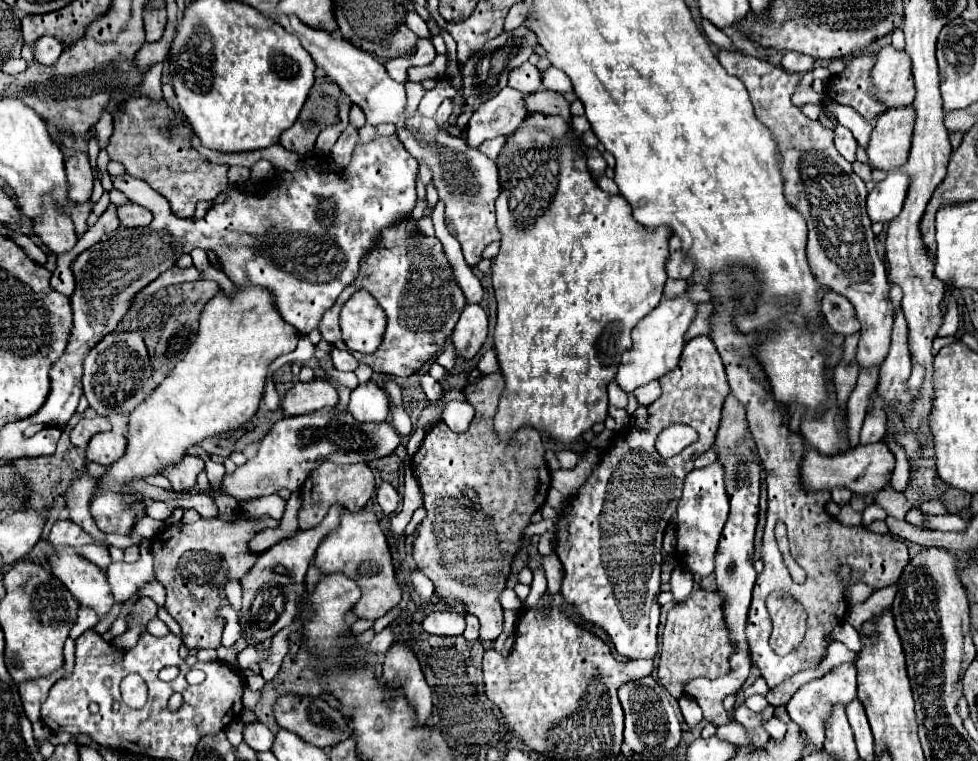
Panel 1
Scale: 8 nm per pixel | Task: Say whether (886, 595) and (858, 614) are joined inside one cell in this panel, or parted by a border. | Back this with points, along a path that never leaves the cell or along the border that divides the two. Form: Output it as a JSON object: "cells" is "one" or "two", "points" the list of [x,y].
{"cells":"one","points":[[874,601]]}

